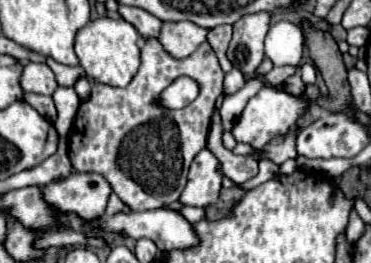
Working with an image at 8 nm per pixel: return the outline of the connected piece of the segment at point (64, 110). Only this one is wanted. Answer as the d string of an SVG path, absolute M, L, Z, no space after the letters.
M58 86L56 94L52 96L56 102L58 118L56 118L56 130L60 136L66 136L70 132L70 126L74 122L80 98L72 86Z

